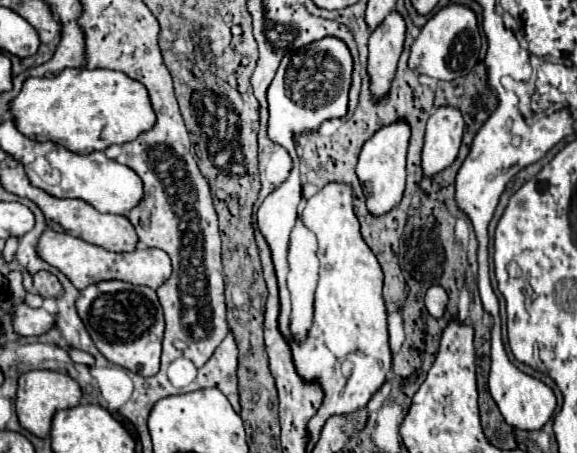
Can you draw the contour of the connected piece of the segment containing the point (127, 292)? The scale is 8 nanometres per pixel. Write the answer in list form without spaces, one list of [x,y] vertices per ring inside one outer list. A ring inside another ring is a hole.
[[[118,279],[102,281],[80,291],[76,309],[98,351],[108,361],[142,377],[158,373],[164,335],[164,313],[154,289]]]

